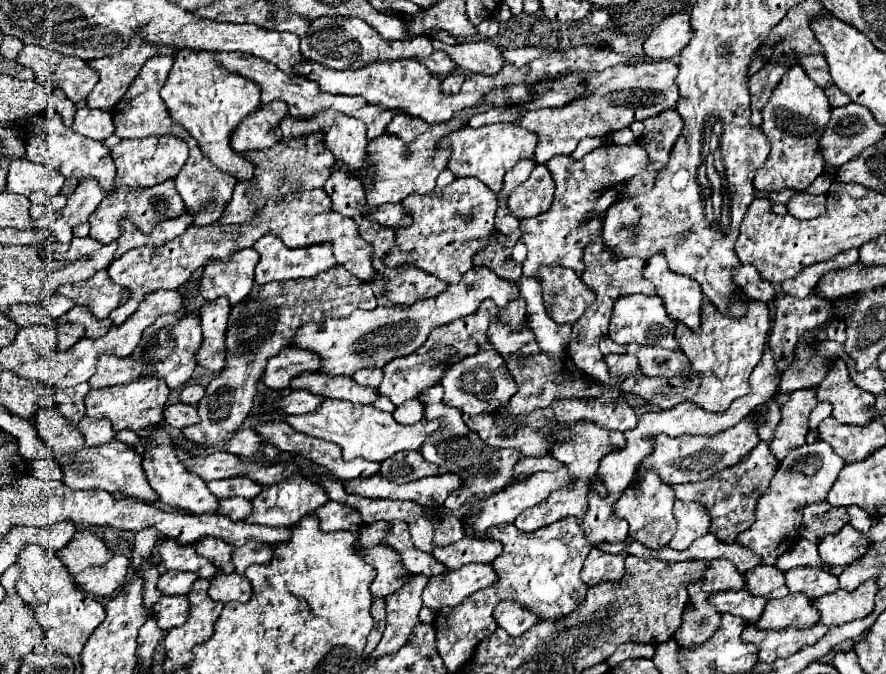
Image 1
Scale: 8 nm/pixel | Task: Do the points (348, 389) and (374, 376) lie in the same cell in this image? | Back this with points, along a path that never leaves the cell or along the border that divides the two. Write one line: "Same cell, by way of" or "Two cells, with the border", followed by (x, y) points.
Two cells, with the border (352, 377), (360, 386), (367, 386), (370, 388), (377, 389)

